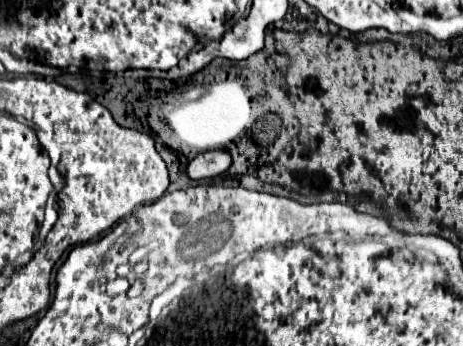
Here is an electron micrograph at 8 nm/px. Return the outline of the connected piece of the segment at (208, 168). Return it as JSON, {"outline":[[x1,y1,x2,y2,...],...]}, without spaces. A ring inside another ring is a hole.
{"outline":[[215,149,199,153,187,167,187,175,191,179,211,179,227,171,231,165,231,155,227,151]]}

